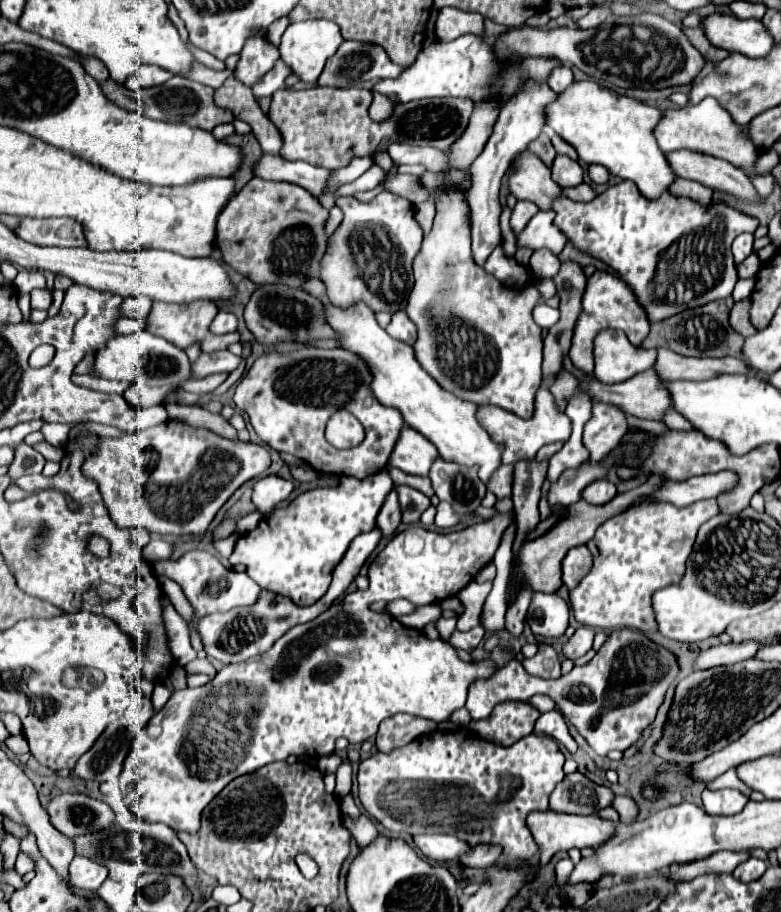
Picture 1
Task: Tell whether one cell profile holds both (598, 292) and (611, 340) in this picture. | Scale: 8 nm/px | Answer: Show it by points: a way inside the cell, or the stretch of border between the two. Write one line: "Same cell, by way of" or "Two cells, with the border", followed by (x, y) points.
Two cells, with the border (593, 375), (594, 340), (596, 340), (597, 335), (601, 331), (605, 329), (621, 330), (635, 347), (641, 346)

